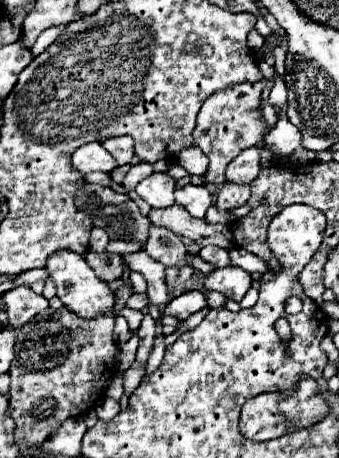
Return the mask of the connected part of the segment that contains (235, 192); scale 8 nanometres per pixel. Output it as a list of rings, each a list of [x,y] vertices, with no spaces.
[[[226,182],[216,196],[216,208],[218,210],[232,210],[242,204],[246,204],[250,198],[250,186],[240,186],[240,184],[230,184]]]

